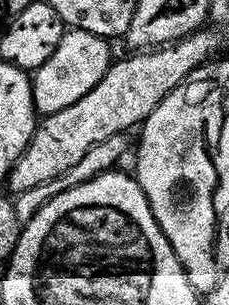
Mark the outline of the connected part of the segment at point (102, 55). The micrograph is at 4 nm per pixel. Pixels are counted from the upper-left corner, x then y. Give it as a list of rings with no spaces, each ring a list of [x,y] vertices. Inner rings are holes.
[[[79,27],[69,28],[62,35],[58,47],[54,47],[54,55],[46,59],[46,63],[39,65],[31,74],[32,98],[36,104],[37,114],[47,115],[54,111],[62,111],[62,107],[70,107],[70,103],[78,103],[90,87],[106,75],[108,66],[114,60],[109,38],[100,37],[88,29]]]

